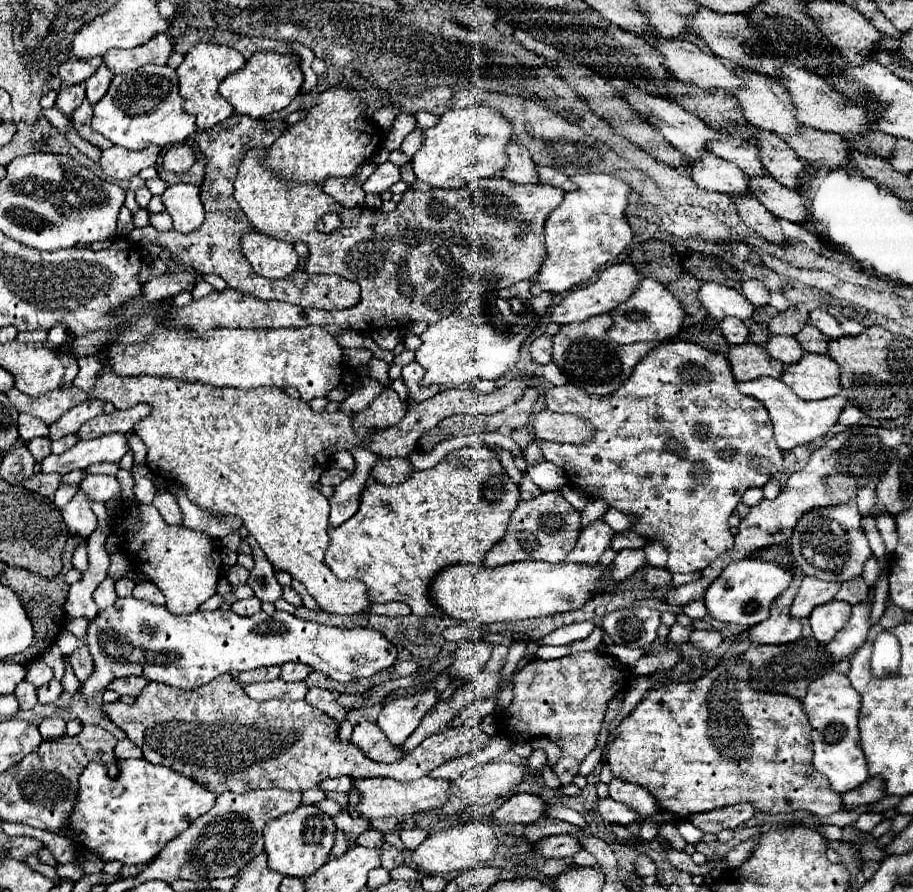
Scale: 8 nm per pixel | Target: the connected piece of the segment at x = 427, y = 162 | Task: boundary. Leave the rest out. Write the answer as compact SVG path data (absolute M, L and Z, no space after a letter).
M476 103L476 105L472 105L472 107L466 107L466 109L452 109L452 111L446 111L444 115L440 115L440 121L438 121L434 127L430 127L430 129L426 129L426 131L424 131L422 145L420 145L418 153L412 157L414 175L416 175L416 179L418 179L418 181L422 181L422 183L430 185L430 187L432 187L431 189L435 189L436 187L448 187L439 189L460 189L456 187L464 187L464 185L466 185L466 183L470 183L470 181L478 181L478 179L496 179L484 177L492 177L496 171L502 171L502 169L504 169L504 165L506 165L506 153L504 153L504 147L506 147L506 143L510 141L510 133L512 133L512 131L510 131L508 121L504 121L504 117L500 117L500 113L492 111L490 107L486 107L486 105L482 105L482 103Z

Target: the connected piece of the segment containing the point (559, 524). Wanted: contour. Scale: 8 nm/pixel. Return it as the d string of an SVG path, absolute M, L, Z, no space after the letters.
M558 491L542 493L532 501L518 503L516 511L512 513L506 535L488 551L484 565L496 567L524 559L562 563L564 557L572 551L572 545L576 545L578 535L580 535L580 513Z

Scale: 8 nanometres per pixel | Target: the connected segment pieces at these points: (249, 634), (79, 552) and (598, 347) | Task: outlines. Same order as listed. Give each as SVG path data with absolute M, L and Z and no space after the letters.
M132 596L118 597L112 607L98 612L90 621L86 645L90 645L94 671L86 683L82 683L80 695L84 699L104 691L114 679L130 675L140 675L178 689L194 689L232 669L250 671L300 661L334 681L348 683L370 677L396 663L396 647L382 633L372 629L338 629L304 621L282 611L272 615L260 611L252 617L240 617L234 611L222 609L172 615L166 607L156 607Z
M82 543L76 551L74 551L74 557L72 557L72 563L74 563L74 567L82 573L82 571L86 571L86 567L88 567L88 557L86 557L86 543Z
M592 317L592 321L582 321L580 325L562 325L554 335L552 361L568 377L568 383L584 389L586 393L608 395L616 391L632 373L634 365L656 347L656 343L634 343L630 347L618 347L612 341L606 341L606 329L612 325L612 317Z

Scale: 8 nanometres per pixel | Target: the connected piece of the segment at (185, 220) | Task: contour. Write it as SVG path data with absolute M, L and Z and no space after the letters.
M178 183L166 187L162 203L174 219L178 233L192 233L204 223L204 205L200 201L200 189L196 185Z

